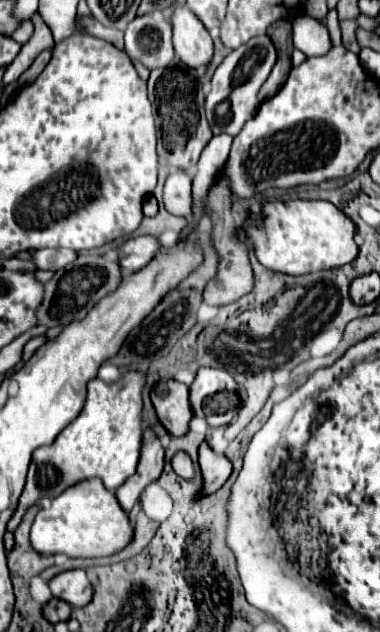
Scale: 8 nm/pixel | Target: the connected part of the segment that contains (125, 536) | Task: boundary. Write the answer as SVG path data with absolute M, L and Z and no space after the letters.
M85 479L71 485L53 499L49 509L41 509L31 527L31 545L41 555L63 553L69 557L109 557L127 547L133 539L129 515L121 509L115 493L107 491L99 479Z

